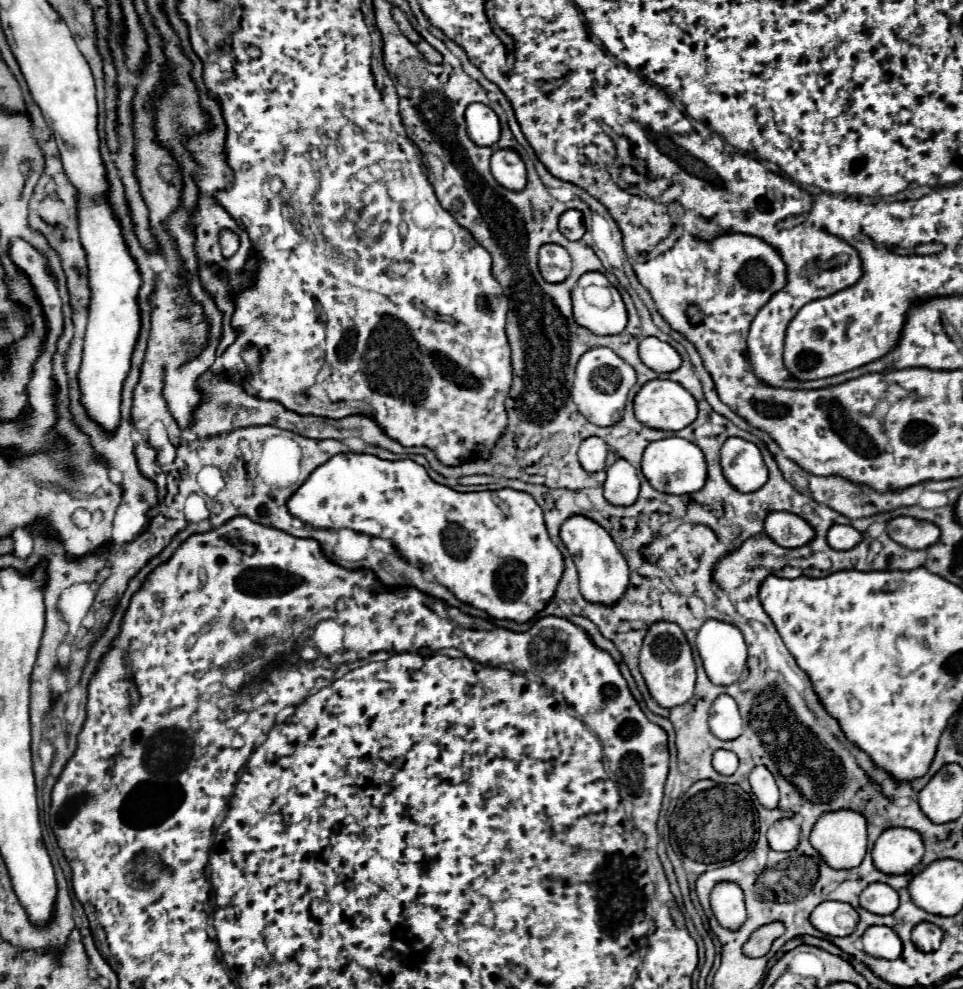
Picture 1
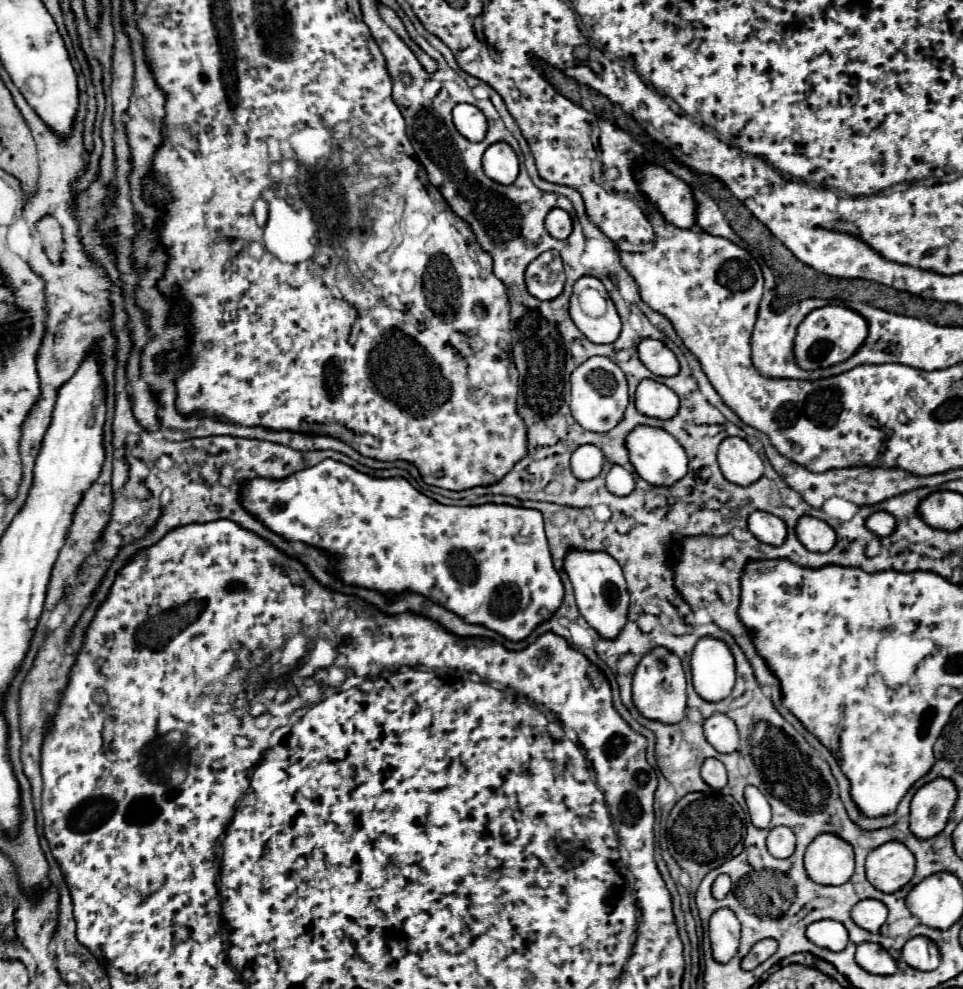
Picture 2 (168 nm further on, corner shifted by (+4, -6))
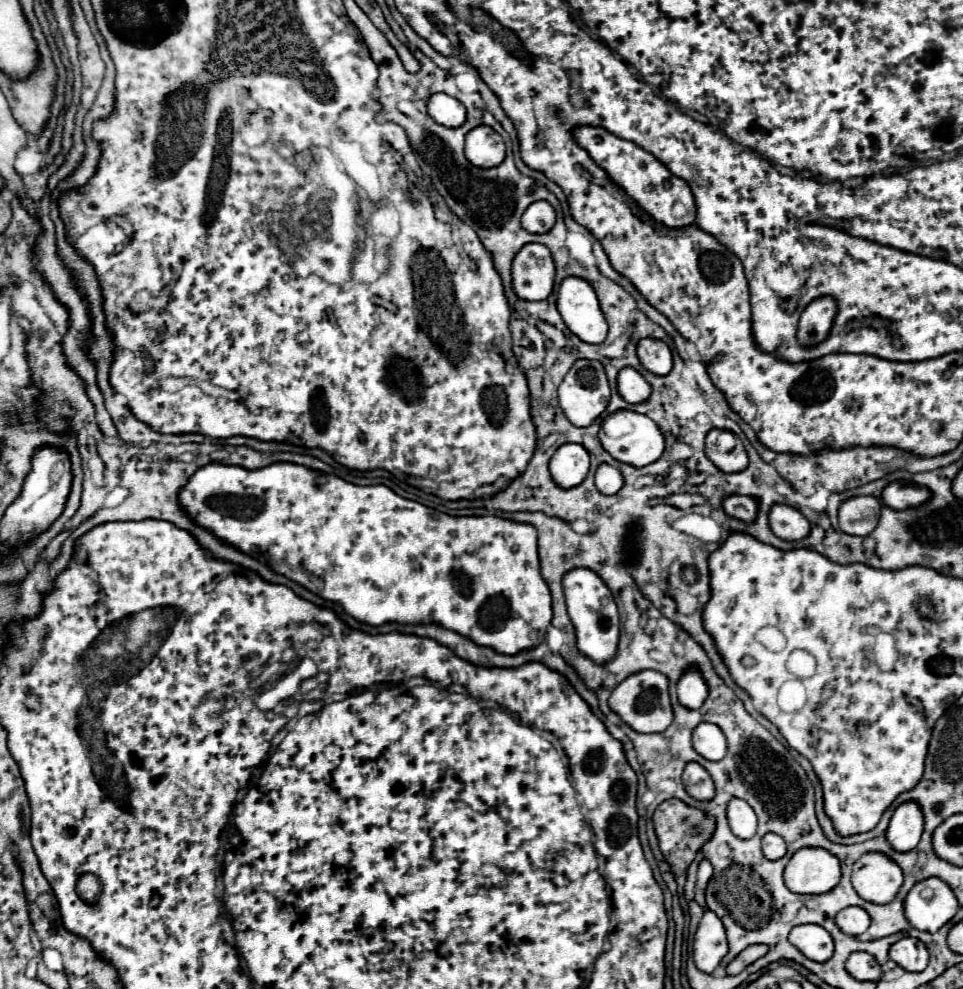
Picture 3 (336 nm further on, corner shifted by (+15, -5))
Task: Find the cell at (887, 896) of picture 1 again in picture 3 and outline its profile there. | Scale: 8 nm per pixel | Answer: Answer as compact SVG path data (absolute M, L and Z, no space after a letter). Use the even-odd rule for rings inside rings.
M847 907L847 909L843 909L843 911L837 913L835 923L837 923L837 927L845 935L857 937L857 935L861 935L861 933L867 931L871 919L869 919L869 915L867 915L865 909L861 909L861 907Z

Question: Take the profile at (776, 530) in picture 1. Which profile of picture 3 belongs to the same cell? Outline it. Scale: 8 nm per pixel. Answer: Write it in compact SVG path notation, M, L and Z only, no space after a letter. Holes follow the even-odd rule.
M729 495L723 499L723 509L729 517L735 517L735 519L741 519L745 523L751 523L757 515L757 505L751 497L745 497L745 495Z

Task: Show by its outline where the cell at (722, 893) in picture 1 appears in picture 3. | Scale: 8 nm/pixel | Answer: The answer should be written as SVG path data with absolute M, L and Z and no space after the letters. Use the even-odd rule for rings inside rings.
M705 911L693 941L693 961L699 971L713 973L713 969L727 955L727 937L721 919L713 911Z

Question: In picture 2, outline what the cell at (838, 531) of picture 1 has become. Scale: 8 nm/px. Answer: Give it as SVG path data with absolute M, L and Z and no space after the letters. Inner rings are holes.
M804 516L796 526L800 542L812 552L830 552L836 546L836 530L824 520Z

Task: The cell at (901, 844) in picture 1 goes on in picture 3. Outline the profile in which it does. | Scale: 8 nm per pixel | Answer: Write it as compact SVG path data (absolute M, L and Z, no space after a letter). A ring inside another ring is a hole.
M865 853L853 865L851 883L861 899L877 905L891 903L901 889L903 873L881 853Z

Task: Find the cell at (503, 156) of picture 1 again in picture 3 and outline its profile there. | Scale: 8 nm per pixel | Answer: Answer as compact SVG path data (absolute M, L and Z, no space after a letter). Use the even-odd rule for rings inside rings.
M479 125L465 135L465 157L483 169L497 167L505 159L503 137L489 125Z

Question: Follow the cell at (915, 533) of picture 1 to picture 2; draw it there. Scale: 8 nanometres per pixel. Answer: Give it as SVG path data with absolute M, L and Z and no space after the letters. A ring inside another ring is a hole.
M876 512L866 520L866 526L878 536L890 536L896 530L896 520L888 512Z

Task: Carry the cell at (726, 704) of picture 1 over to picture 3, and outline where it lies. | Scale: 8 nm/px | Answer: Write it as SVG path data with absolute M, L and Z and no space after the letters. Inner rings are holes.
M701 723L693 731L693 749L707 761L719 761L725 757L727 741L717 725Z

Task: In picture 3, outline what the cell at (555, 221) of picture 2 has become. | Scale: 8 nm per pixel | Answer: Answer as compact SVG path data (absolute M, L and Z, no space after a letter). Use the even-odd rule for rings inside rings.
M535 201L523 213L521 225L529 233L547 233L555 225L555 209L547 201Z

